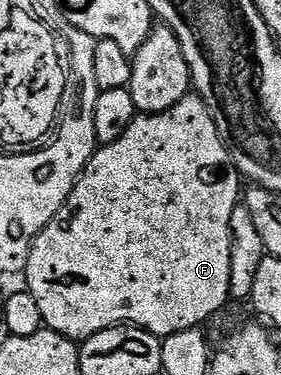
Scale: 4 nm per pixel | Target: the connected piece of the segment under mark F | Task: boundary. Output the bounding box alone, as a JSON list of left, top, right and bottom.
[26,94,242,342]

